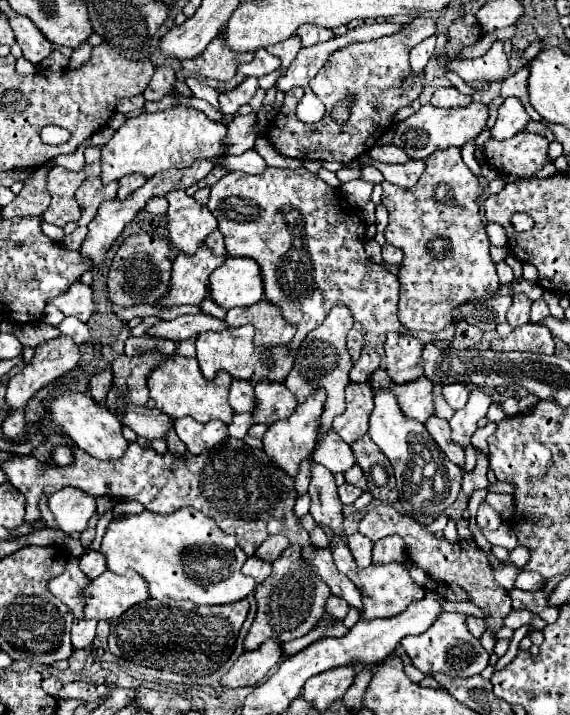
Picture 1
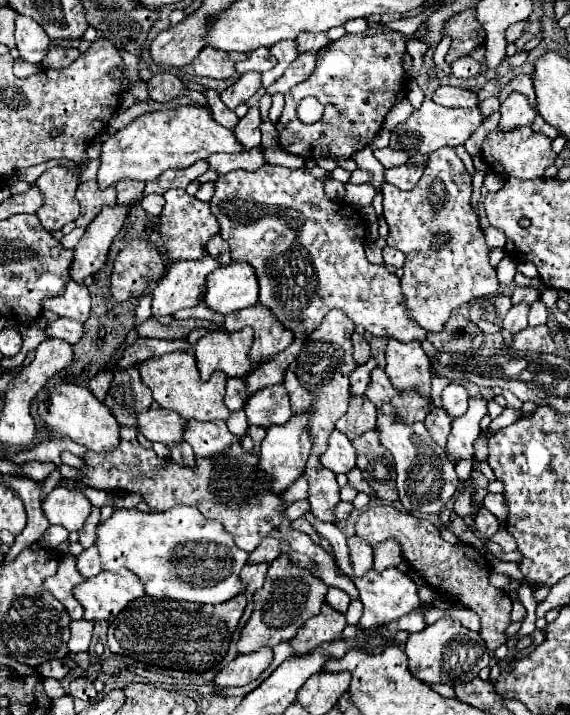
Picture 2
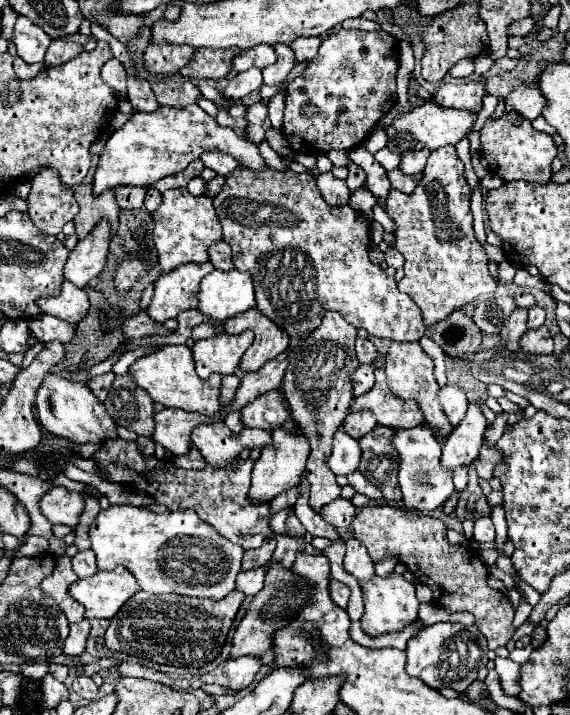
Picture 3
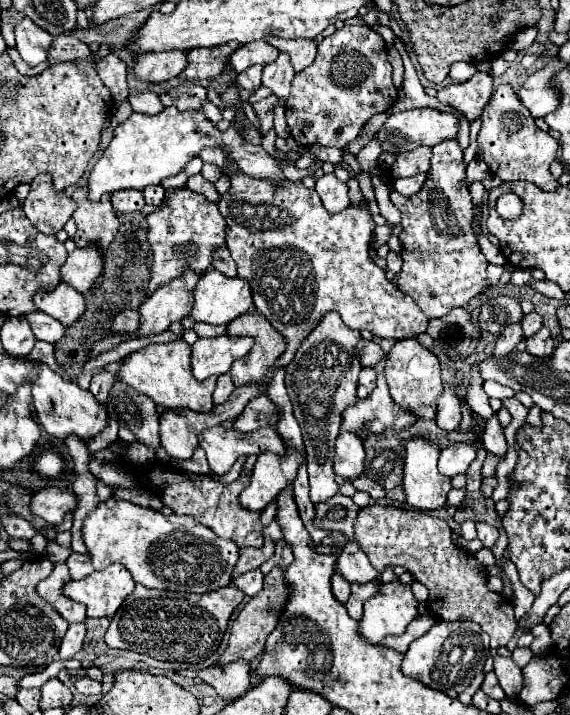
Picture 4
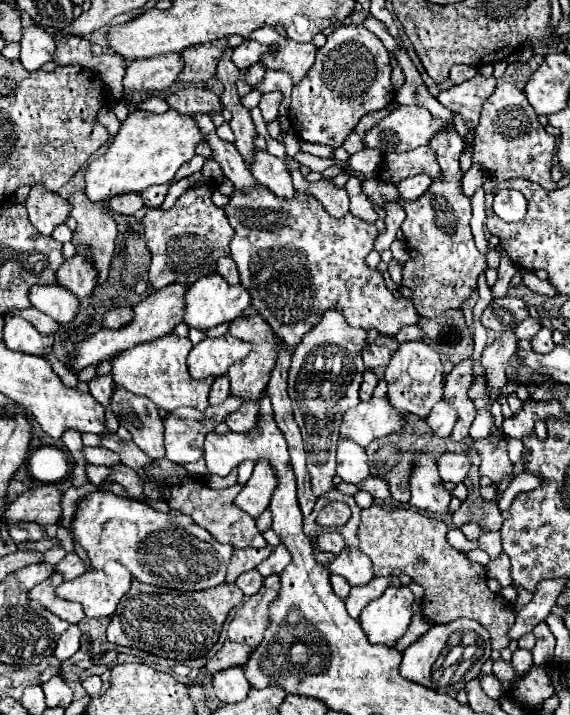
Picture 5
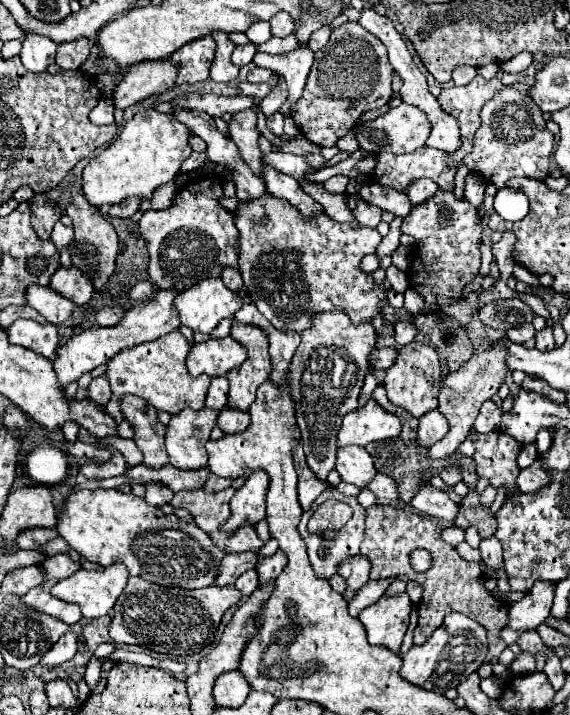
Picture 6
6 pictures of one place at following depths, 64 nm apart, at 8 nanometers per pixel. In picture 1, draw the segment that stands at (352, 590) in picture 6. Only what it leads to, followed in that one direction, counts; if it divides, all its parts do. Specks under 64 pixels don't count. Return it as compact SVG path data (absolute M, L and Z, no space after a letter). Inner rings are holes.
M352 534L352 536L346 538L346 542L348 542L348 548L350 548L350 552L356 560L356 566L360 570L368 568L372 564L372 546L374 546L374 542L366 540L362 534Z

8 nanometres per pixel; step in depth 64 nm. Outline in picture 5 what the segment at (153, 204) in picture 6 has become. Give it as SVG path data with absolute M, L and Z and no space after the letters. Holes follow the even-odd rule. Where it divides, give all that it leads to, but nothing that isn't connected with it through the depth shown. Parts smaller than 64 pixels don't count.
M162 184L162 186L152 186L152 190L144 190L142 192L144 206L146 208L160 208L164 204L168 188L170 188L170 184Z

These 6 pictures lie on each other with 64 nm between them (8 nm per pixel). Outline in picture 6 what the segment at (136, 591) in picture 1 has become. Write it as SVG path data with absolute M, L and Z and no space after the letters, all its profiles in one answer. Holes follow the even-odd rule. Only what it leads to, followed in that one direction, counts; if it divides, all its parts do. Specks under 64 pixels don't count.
M112 564L112 566L100 568L100 570L92 570L92 572L80 568L80 572L76 572L74 576L68 576L68 578L60 580L58 584L54 584L50 588L50 594L64 602L78 604L82 610L82 616L86 616L86 618L100 618L100 616L106 616L110 612L110 608L116 604L118 596L122 594L122 590L128 582L128 576L130 574L124 568L124 564Z

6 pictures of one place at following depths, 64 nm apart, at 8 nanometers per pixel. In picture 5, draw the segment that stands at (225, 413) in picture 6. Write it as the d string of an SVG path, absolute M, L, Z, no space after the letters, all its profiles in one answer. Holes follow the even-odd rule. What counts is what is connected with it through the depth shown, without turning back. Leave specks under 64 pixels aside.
M246 402L240 406L240 410L232 412L228 420L224 420L232 432L248 432L256 426L258 422L258 404L256 402Z

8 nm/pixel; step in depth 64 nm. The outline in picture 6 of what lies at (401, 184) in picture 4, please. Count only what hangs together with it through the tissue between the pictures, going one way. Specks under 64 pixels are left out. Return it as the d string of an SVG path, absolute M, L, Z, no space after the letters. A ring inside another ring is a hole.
M420 178L420 180L416 180L416 182L410 184L410 188L408 188L406 194L408 194L410 202L416 206L416 204L424 204L424 200L430 200L436 194L436 190L438 190L438 186L432 180Z

